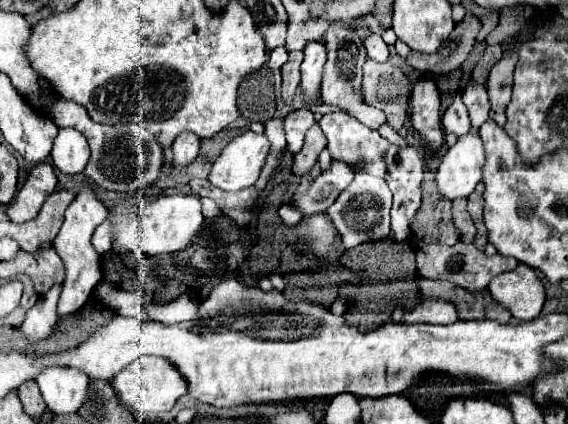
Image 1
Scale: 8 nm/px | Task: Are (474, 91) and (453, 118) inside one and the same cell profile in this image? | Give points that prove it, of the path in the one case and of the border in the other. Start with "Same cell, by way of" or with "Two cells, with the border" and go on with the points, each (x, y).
Two cells, with the border (462, 94), (463, 102), (465, 103), (466, 109), (469, 113), (472, 129)

